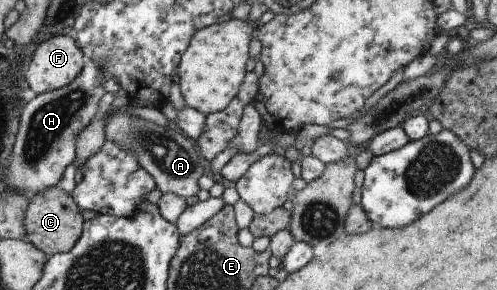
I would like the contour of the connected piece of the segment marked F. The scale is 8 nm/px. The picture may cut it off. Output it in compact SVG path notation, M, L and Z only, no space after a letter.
M73 33L41 38L39 44L33 49L30 65L25 71L25 81L37 95L51 92L70 85L83 71L87 62L88 57Z

